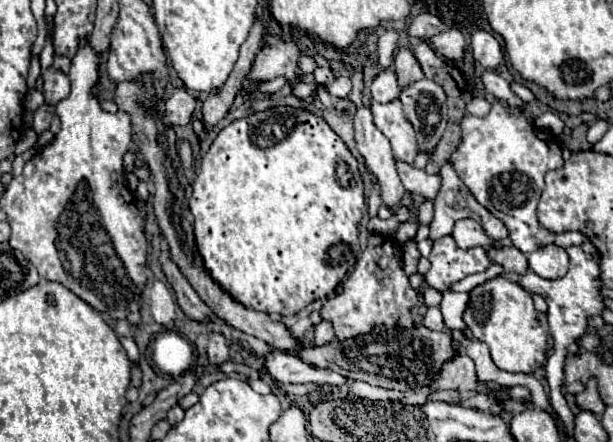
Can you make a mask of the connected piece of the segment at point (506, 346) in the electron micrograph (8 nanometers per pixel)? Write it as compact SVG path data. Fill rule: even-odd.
M504 275L488 279L486 283L470 291L470 303L464 311L464 323L474 339L484 341L490 347L492 359L498 369L510 373L532 373L546 361L548 319L534 309L532 295L518 283L512 283Z

